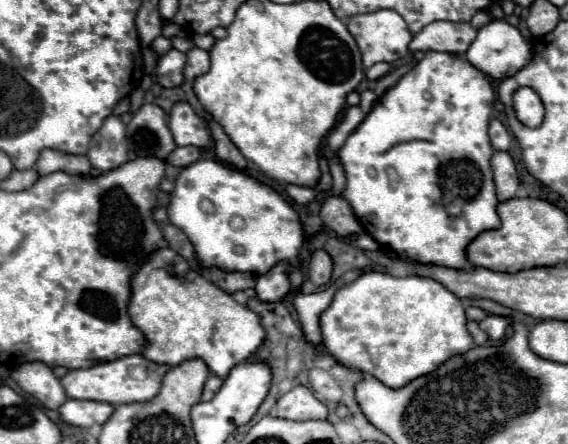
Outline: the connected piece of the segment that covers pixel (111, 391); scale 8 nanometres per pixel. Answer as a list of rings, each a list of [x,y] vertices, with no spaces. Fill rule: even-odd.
[[[128,355],[120,357],[116,361],[106,361],[92,365],[88,369],[74,369],[68,371],[62,377],[62,385],[66,389],[66,395],[70,399],[92,399],[92,401],[104,401],[114,407],[124,405],[124,403],[148,403],[156,397],[162,385],[162,377],[166,375],[170,367],[158,365],[148,361],[142,355]]]

